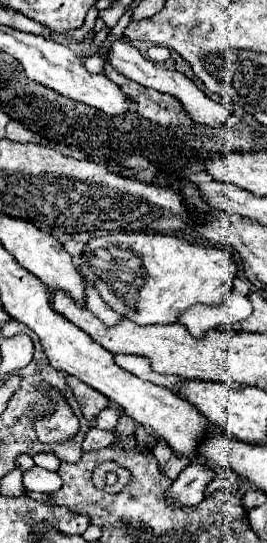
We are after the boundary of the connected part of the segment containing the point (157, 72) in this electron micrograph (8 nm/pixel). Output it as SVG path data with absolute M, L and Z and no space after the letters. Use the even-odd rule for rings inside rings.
M119 39L115 45L111 45L111 53L109 53L109 59L111 63L115 65L115 69L119 69L119 73L123 73L125 77L137 81L139 85L143 87L149 87L149 89L155 89L159 93L167 93L171 97L175 97L183 111L191 117L193 123L199 123L199 125L207 125L211 129L223 129L229 125L229 119L231 119L231 109L227 105L219 105L215 103L213 99L209 99L203 91L199 91L195 87L195 83L185 77L183 73L177 73L177 71L169 71L169 69L163 69L159 65L153 65L149 59L145 59L135 47L129 47L125 39Z

